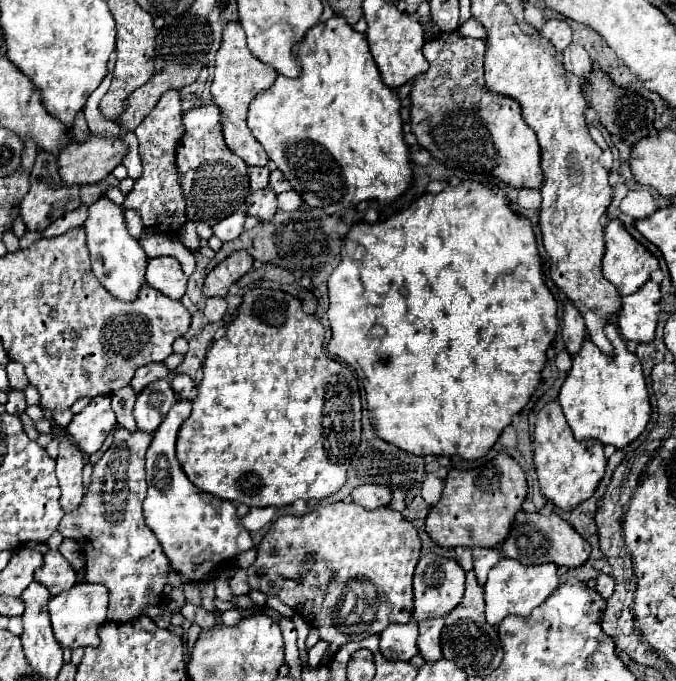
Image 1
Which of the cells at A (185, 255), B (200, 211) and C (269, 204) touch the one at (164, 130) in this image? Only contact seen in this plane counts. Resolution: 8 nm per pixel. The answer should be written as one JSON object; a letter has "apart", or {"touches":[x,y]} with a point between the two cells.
{"A":{"touches":[163,232]},"B":{"touches":[175,166]},"C":"apart"}

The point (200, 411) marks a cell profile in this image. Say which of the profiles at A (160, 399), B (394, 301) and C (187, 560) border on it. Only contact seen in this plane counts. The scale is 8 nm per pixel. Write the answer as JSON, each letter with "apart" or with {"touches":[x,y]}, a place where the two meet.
{"A":"apart","B":{"touches":[339,360]},"C":{"touches":[184,471]}}

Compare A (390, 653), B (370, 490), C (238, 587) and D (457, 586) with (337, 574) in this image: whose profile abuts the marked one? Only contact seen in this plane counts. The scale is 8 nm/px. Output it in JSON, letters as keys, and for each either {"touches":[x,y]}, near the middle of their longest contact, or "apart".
{"A":{"touches":[393,623]},"B":{"touches":[365,507]},"C":{"touches":[247,579]},"D":{"touches":[412,587]}}

